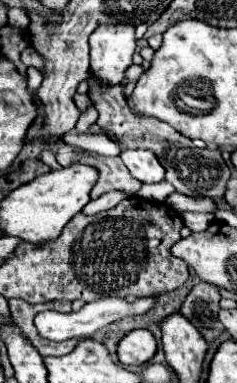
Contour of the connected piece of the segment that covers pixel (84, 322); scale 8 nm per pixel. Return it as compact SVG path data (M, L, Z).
M158 294L136 298L134 302L126 302L124 298L100 298L96 302L88 302L80 312L72 312L72 314L62 314L56 310L40 312L36 316L36 328L38 328L38 334L42 338L52 340L52 342L62 342L62 340L68 340L74 336L94 336L94 332L106 328L112 322L118 322L118 320L128 318L128 316L142 316L142 314L150 312L156 302L158 302Z

